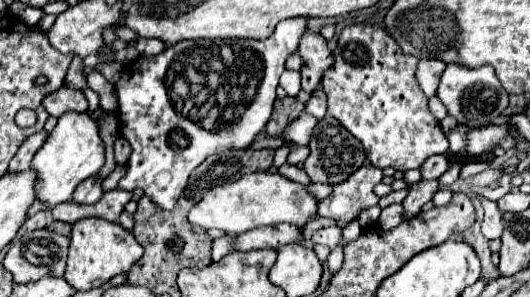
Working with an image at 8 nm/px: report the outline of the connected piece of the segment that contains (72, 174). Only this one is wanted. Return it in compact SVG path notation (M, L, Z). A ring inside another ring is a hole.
M62 114L58 118L56 128L50 132L48 140L44 142L42 150L36 152L32 160L32 168L38 170L36 192L42 202L54 208L60 202L68 202L72 198L74 188L90 178L96 176L104 164L104 142L100 138L98 122L90 114Z

